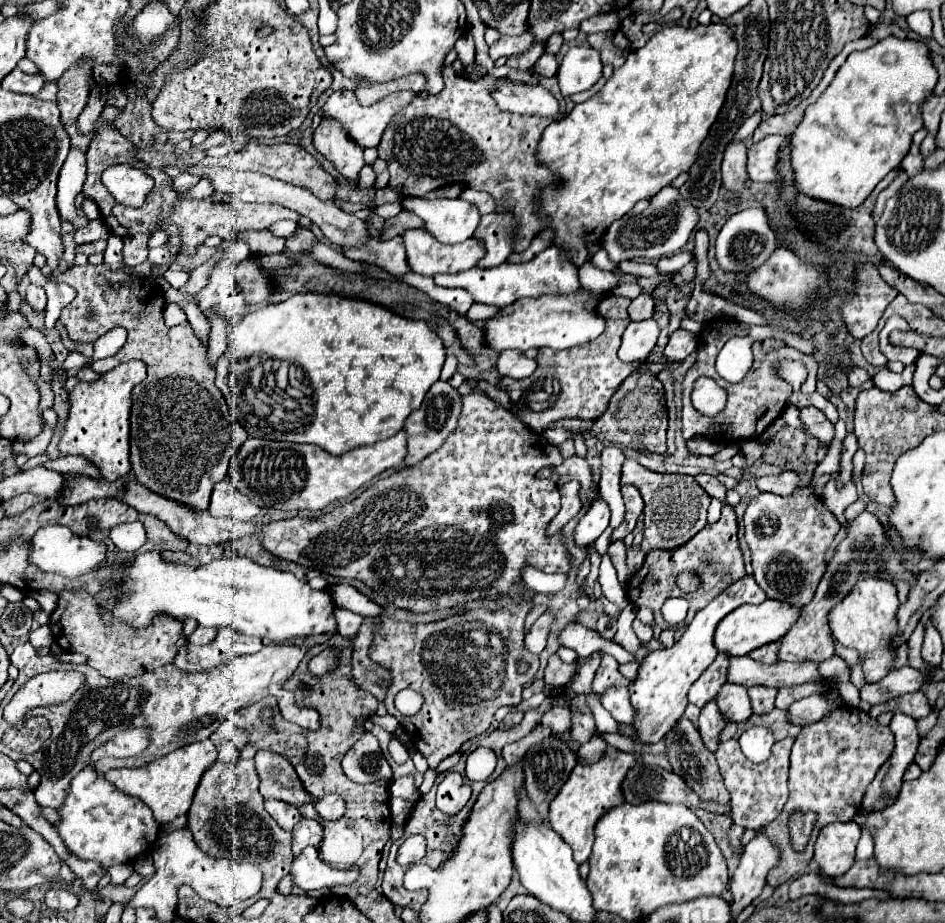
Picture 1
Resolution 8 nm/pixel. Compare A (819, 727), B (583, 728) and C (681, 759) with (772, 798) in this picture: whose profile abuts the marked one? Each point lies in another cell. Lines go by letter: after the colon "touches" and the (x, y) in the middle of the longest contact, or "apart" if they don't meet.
A: touches (787, 785)
B: apart
C: touches (722, 778)

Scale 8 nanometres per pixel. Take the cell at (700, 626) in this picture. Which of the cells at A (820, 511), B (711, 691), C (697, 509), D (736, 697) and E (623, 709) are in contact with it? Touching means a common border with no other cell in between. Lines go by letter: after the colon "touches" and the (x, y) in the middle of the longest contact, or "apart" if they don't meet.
A: touches (759, 585)
B: touches (698, 677)
C: apart
D: apart
E: touches (632, 705)

